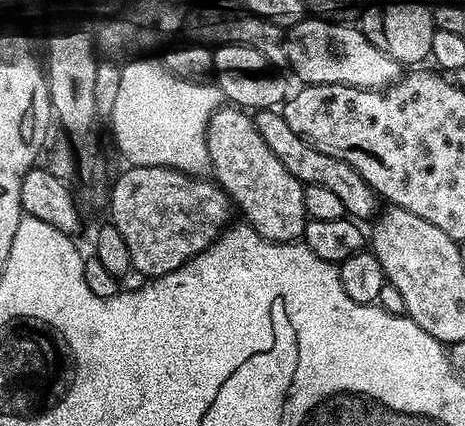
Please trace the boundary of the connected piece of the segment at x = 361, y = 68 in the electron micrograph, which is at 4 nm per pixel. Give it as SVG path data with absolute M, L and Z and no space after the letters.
M308 16L287 31L288 66L301 78L301 83L313 86L342 84L363 90L379 90L381 86L390 86L401 77L401 63L383 54L378 47L370 44L363 30L352 26L343 26L340 20Z

